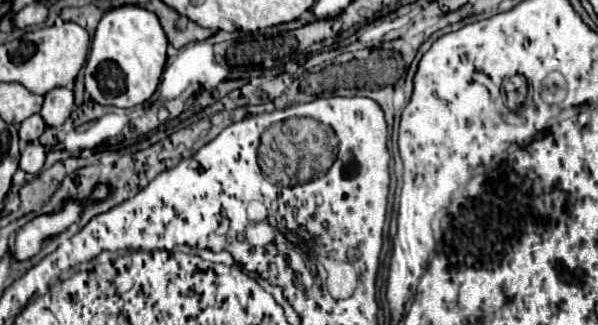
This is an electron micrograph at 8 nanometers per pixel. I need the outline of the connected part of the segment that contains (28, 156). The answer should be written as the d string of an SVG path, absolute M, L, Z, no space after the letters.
M33 140L33 142L27 142L21 150L21 164L19 168L29 172L29 174L35 174L43 168L45 164L45 146L39 142L39 140Z

